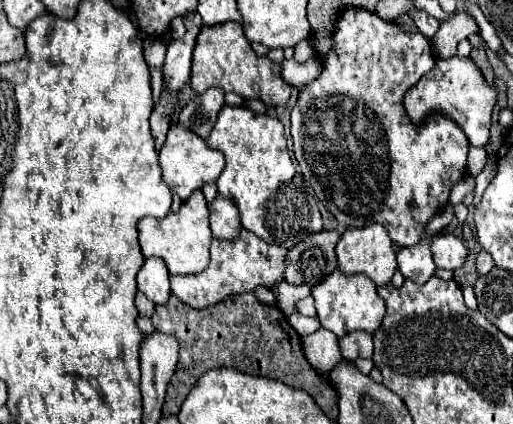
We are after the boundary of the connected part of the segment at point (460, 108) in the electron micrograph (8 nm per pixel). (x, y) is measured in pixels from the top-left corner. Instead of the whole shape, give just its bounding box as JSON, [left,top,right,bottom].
[404,56,496,147]

